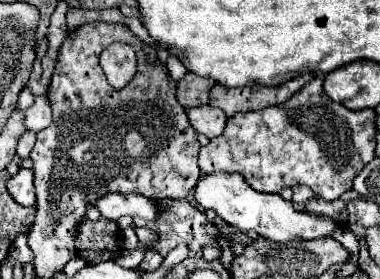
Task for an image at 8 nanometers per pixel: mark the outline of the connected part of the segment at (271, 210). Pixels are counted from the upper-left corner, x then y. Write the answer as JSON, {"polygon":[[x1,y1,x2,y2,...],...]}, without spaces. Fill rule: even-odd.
{"polygon":[[215,171,209,175,203,175,197,185,193,199,199,209,209,211,213,209,225,223,237,227,239,231,255,231,261,237,267,237,269,241,287,243,287,241,301,241,301,239,317,239,331,235,337,225,329,221,327,217,315,217,305,211,295,211,293,203,285,201,281,195,265,195,257,193,247,185,247,181,239,173,225,173]]}

